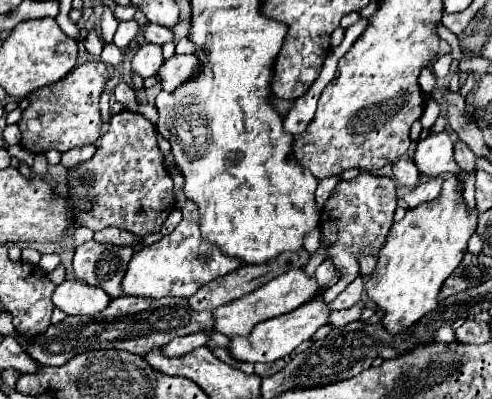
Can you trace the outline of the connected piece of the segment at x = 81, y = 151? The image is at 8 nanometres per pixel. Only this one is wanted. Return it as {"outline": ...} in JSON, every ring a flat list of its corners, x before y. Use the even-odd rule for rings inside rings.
{"outline":[[94,144,72,148,72,150,68,150,68,152,64,152,64,154,62,154,62,164,64,164,66,168,76,166,76,164,86,162,88,158,92,158,92,156,94,156,94,152,96,152,96,146,94,146]]}

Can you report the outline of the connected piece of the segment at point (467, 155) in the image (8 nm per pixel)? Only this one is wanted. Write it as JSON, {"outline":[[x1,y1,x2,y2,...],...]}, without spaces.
{"outline":[[456,138,456,144,454,144,454,158,456,158,456,162,458,162,464,170,474,172,476,156,472,154,472,150,470,150,470,148,460,140,460,138]]}

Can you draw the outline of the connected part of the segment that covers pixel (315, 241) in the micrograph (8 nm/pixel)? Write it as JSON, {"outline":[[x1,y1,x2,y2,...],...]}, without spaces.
{"outline":[[317,226,312,232,306,234,303,240,304,248,313,257,317,249,320,247,320,227]]}

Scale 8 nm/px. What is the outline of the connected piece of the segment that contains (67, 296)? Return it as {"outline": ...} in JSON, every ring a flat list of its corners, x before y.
{"outline":[[64,280,56,286,52,302,64,314,86,314,94,316,108,306,110,296,98,286,84,286,80,280]]}

